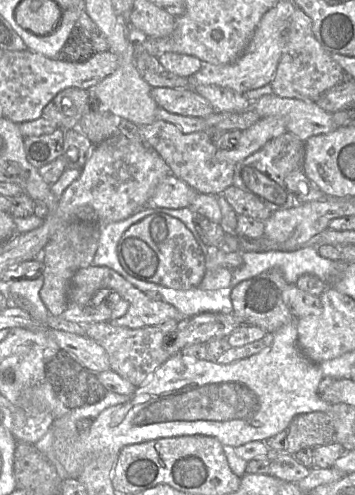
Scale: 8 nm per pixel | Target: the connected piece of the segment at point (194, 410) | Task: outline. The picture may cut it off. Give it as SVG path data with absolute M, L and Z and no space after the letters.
M296 319L291 323L284 325L274 332L274 339L270 347L264 349L258 354L255 354L249 358L242 359L228 365L219 365L214 361L191 361L187 358L181 357L179 354L171 356L163 365L154 371L154 373L140 386L136 387L134 393L128 397L128 400L120 405L112 406L102 411L93 421L90 427L79 432L77 435L68 437L55 438L55 450L57 457L61 465L63 466L66 477L72 479L78 479L84 466L91 462L101 454L119 453L120 450L131 444L138 444L155 440L159 438L170 438L179 436L192 436L192 435L203 435L208 437L216 438L223 446L237 447L244 445L252 441L263 441L266 442L269 438L280 433L282 430L287 430L291 420L303 413L309 412L327 412L329 413L332 405L323 401L319 398L317 389L323 378L322 370L320 365L314 363L307 358L299 348L298 345L298 333L297 333L297 321Z

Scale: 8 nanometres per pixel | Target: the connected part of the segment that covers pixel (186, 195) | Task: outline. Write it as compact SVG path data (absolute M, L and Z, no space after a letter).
M169 174L157 184L145 208L188 208L197 194L185 182Z

